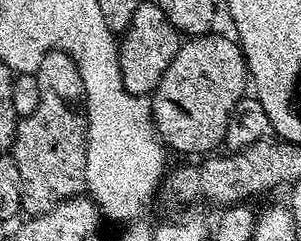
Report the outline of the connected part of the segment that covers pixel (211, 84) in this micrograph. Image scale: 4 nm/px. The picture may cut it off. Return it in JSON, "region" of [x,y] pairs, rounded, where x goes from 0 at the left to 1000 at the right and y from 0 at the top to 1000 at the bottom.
{"region":[[[641,149],[595,187],[561,290],[498,402],[515,544],[558,618],[581,631],[701,639],[754,577],[774,456],[827,382],[827,303],[791,162],[754,149]]]}

